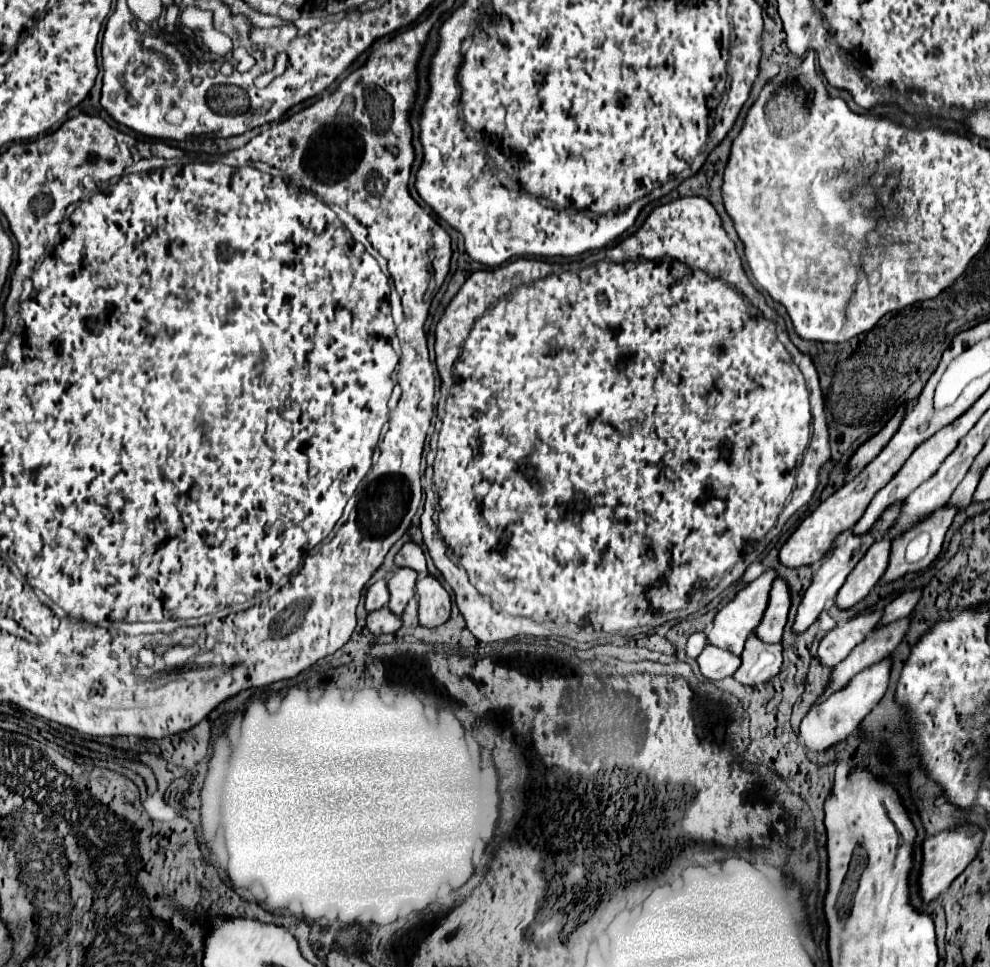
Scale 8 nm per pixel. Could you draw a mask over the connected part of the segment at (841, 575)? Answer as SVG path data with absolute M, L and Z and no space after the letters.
M897 501L895 505L891 505L891 509L887 509L887 513L883 513L883 517L879 517L879 521L875 523L875 529L871 529L871 533L865 533L865 537L859 537L859 535L853 535L853 533L851 533L851 535L845 537L845 541L839 541L839 543L835 545L835 549L827 555L827 559L825 559L825 561L821 563L821 567L815 571L811 587L805 591L805 597L803 597L801 605L799 605L799 611L797 611L797 617L795 617L795 625L793 625L793 631L795 631L795 633L803 633L803 631L819 617L819 613L821 613L823 607L825 607L825 603L827 603L831 597L837 595L837 591L843 587L847 575L849 575L851 569L859 563L859 559L867 553L867 549L869 549L875 541L883 539L885 533L889 533L891 525L895 525L895 521L899 519L901 507L903 507L903 501Z

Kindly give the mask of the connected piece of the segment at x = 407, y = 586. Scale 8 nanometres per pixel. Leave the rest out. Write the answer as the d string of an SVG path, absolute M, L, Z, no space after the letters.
M395 569L393 577L389 577L387 583L389 583L391 599L387 607L395 615L401 615L407 603L415 597L415 579L417 579L417 573L413 569Z

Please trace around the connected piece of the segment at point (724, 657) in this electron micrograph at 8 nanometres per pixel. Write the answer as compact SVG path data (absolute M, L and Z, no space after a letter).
M707 645L703 649L703 653L697 657L697 661L699 661L701 673L707 679L731 677L739 669L739 665L741 665L741 659L737 655L733 655L727 649L719 649L715 645Z

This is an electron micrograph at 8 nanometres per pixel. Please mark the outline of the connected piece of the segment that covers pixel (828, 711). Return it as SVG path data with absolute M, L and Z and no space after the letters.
M885 657L883 661L877 661L875 665L863 669L863 673L857 673L843 689L839 689L839 693L833 693L827 701L823 701L823 705L813 705L811 711L803 717L799 729L805 745L811 751L821 751L849 737L885 695L889 687L889 673L891 673L891 657Z

